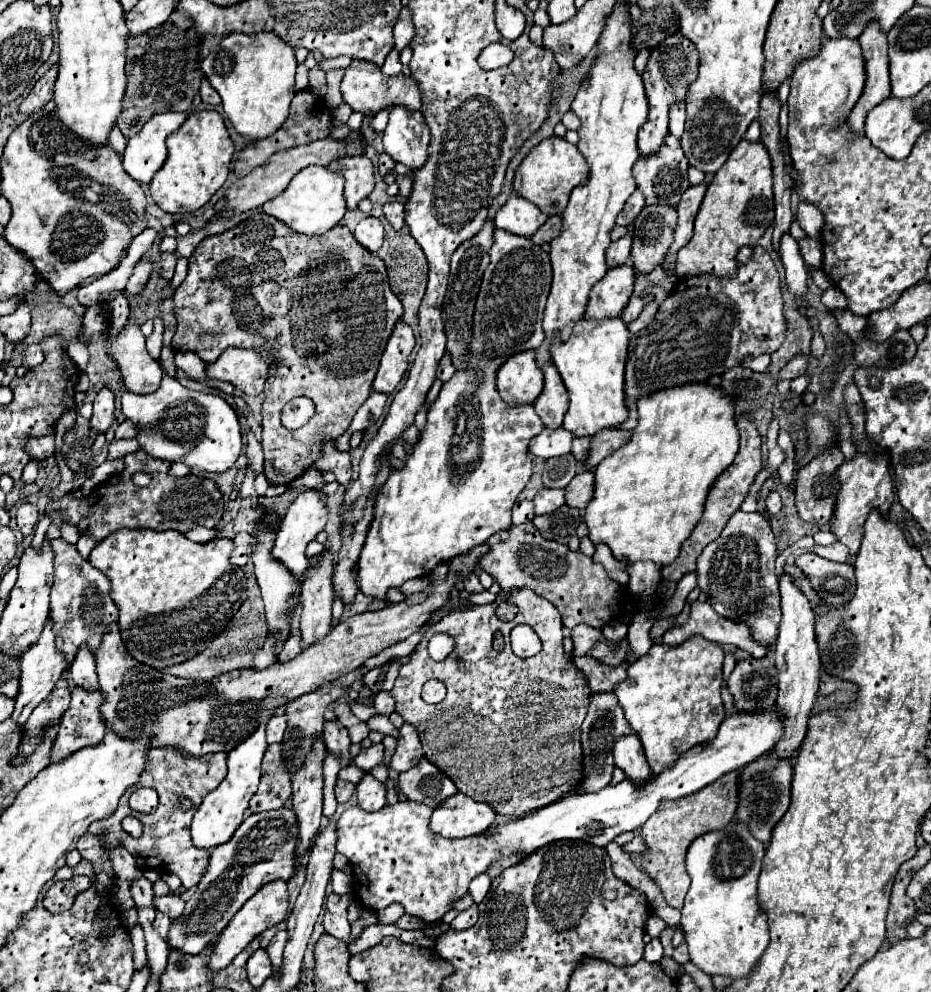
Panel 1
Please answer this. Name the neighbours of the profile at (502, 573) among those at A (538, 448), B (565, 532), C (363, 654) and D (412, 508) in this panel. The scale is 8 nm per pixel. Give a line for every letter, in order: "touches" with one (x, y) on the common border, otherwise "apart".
A: apart
B: touches (545, 537)
C: touches (484, 554)
D: touches (499, 531)

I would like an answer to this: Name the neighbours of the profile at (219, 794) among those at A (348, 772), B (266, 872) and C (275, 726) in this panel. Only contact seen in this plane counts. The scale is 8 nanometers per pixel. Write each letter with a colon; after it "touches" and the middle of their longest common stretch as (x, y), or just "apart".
A: apart
B: touches (232, 835)
C: touches (265, 734)

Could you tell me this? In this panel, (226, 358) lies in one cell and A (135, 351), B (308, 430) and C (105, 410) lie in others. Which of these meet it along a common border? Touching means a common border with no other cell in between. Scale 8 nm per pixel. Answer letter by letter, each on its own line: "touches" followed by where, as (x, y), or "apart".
A: apart
B: touches (255, 349)
C: apart

